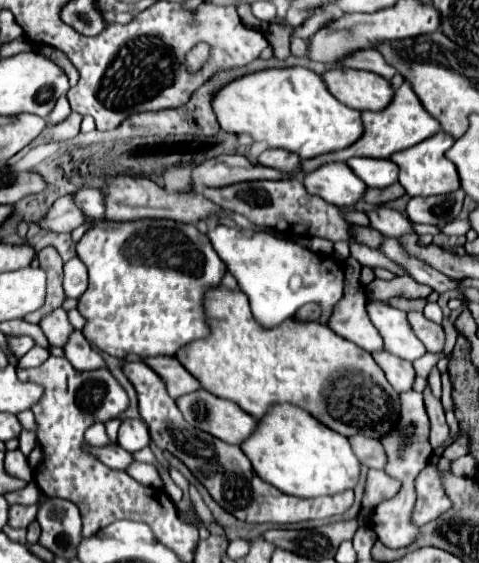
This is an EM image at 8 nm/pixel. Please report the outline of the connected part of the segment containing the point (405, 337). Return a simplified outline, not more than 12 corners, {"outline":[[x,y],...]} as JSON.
{"outline":[[367,301],[385,351],[407,361],[425,353],[405,311]]}

